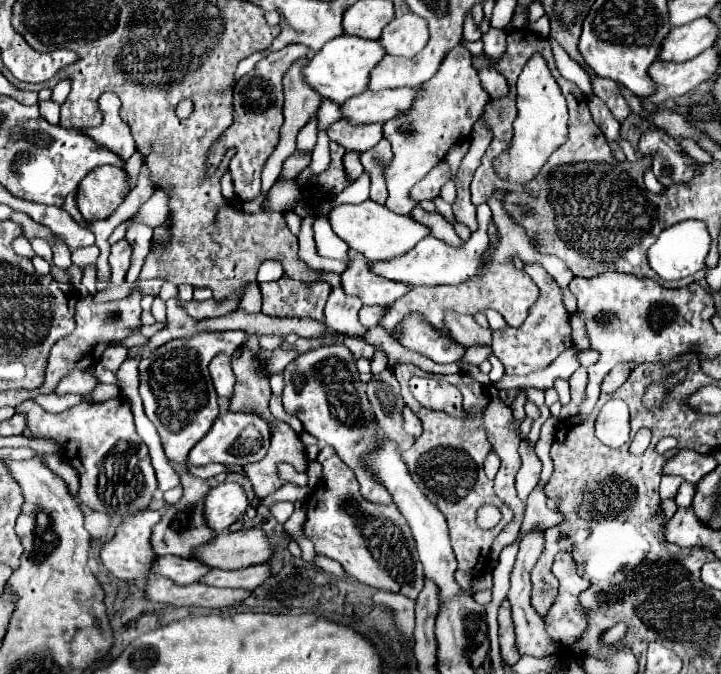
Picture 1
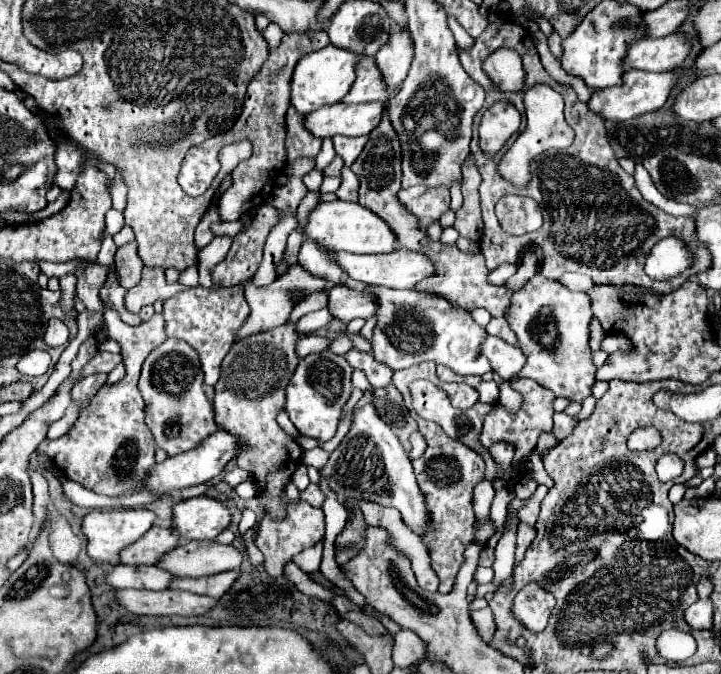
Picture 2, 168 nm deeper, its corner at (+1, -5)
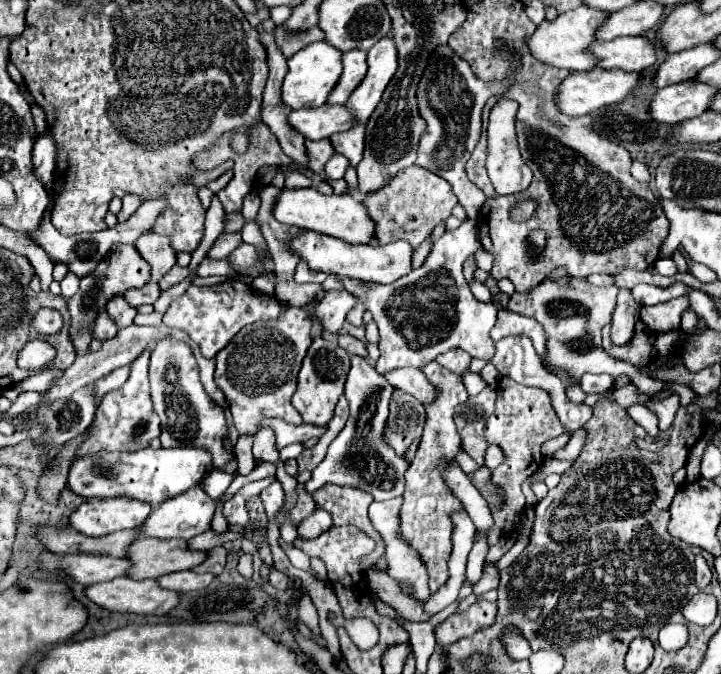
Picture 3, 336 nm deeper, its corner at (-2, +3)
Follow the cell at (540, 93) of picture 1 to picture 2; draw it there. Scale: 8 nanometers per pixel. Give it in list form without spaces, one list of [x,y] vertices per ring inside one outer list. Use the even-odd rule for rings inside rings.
[[[535,85],[525,91],[525,115],[527,115],[527,127],[517,137],[513,147],[503,155],[499,163],[499,173],[507,181],[511,181],[517,187],[525,187],[529,183],[529,163],[535,155],[547,151],[547,149],[565,149],[573,143],[573,129],[565,123],[563,117],[563,97],[553,91],[549,85]]]

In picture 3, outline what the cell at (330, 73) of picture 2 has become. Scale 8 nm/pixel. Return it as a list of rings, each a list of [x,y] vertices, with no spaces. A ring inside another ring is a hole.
[[[316,41],[306,47],[302,47],[298,53],[294,53],[288,59],[288,75],[284,77],[282,85],[282,101],[292,107],[320,107],[326,103],[330,91],[336,87],[340,73],[342,73],[342,51],[330,45],[328,41]]]

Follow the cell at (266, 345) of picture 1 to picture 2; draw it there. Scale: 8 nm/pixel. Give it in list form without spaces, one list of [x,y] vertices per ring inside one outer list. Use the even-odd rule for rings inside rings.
[[[315,292],[300,301],[291,312],[286,323],[296,323],[303,315],[327,306],[328,296],[325,292]]]

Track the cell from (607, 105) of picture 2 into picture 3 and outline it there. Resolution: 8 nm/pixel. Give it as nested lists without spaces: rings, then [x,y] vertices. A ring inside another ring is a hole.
[[[600,67],[592,69],[592,73],[570,73],[570,77],[564,79],[564,83],[560,85],[560,93],[556,101],[562,113],[566,115],[574,115],[574,117],[588,115],[600,107],[618,105],[624,99],[628,99],[630,95],[634,95],[640,79],[642,79],[640,73],[628,73],[622,69],[600,69]]]

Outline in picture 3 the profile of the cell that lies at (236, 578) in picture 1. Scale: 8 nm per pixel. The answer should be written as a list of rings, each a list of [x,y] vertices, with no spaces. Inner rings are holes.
[[[178,571],[178,573],[170,573],[158,579],[160,587],[164,589],[172,589],[172,591],[194,591],[194,589],[206,589],[212,581],[214,581],[214,573],[196,573],[196,571]]]

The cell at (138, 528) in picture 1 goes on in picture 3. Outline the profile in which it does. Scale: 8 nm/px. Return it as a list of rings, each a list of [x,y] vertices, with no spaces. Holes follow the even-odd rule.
[[[90,499],[70,515],[70,525],[88,537],[104,537],[114,531],[140,527],[148,513],[152,513],[152,505],[138,499]]]

